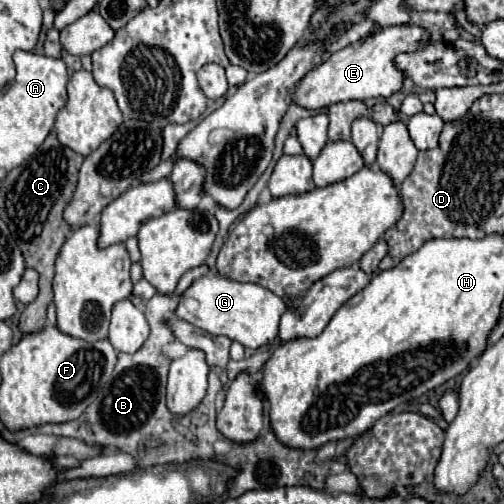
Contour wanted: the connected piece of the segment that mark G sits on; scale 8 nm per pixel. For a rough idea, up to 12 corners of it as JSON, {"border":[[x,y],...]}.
{"border":[[219,273],[195,279],[175,317],[259,349],[285,299]]}

